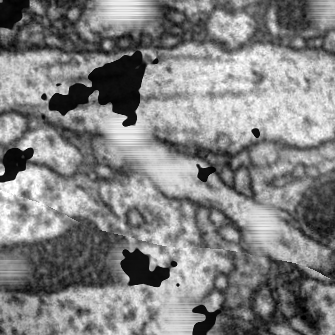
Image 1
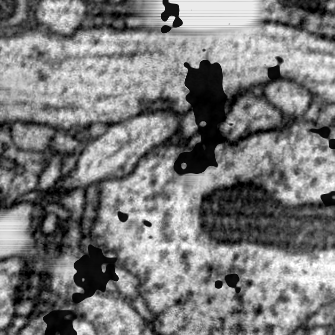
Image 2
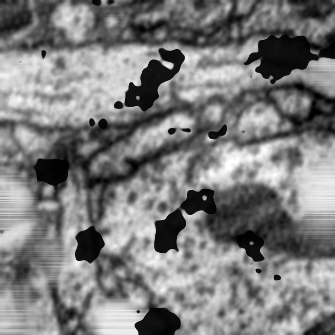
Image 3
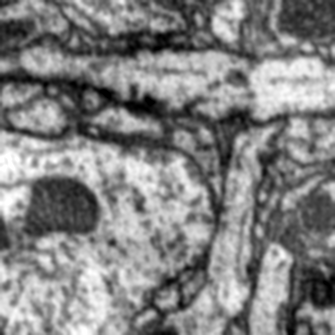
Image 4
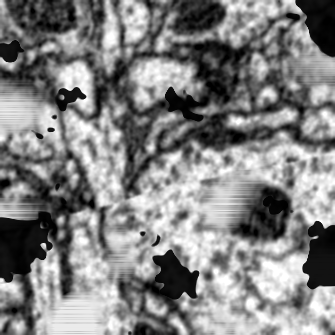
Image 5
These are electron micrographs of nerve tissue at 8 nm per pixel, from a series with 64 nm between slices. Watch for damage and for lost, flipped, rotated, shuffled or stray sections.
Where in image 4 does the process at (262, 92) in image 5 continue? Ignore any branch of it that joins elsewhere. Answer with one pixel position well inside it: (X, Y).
(93, 102)

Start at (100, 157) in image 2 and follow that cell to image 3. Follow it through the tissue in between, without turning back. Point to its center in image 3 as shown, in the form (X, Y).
(146, 140)

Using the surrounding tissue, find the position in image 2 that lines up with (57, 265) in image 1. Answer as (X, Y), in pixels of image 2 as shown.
(271, 226)

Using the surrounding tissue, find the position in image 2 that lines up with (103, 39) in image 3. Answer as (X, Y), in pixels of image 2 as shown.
(94, 33)

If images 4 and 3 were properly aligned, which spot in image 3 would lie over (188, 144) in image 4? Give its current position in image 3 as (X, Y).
(120, 146)

